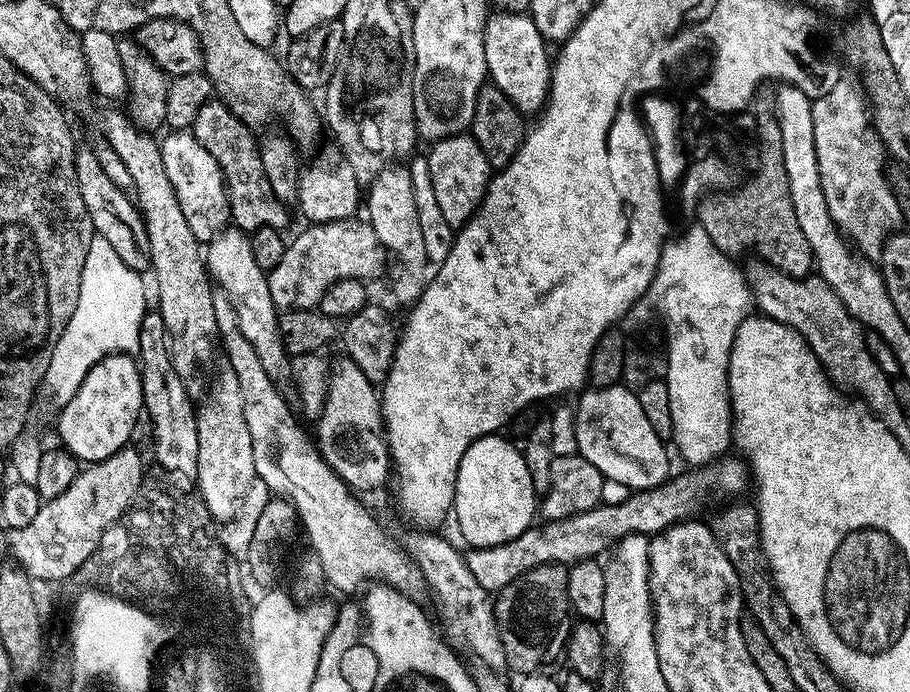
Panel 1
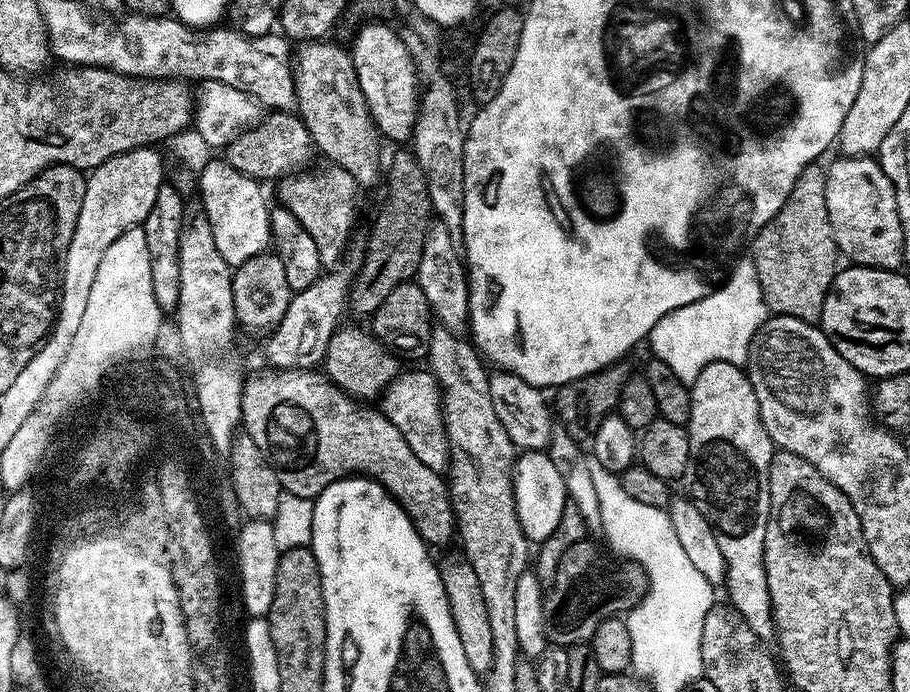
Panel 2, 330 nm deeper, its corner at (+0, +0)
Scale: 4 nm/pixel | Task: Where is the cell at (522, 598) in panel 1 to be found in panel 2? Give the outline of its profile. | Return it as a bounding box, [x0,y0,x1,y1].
[544,539,648,645]

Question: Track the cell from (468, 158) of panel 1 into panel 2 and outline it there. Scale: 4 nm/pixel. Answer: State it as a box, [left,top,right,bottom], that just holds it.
[350,22,422,141]

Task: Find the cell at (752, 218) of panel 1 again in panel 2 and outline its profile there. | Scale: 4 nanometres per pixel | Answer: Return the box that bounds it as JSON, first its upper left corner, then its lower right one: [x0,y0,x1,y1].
[750,163,838,324]

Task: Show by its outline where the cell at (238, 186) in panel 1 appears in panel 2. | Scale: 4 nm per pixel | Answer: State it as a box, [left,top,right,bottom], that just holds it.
[279,162,362,270]

